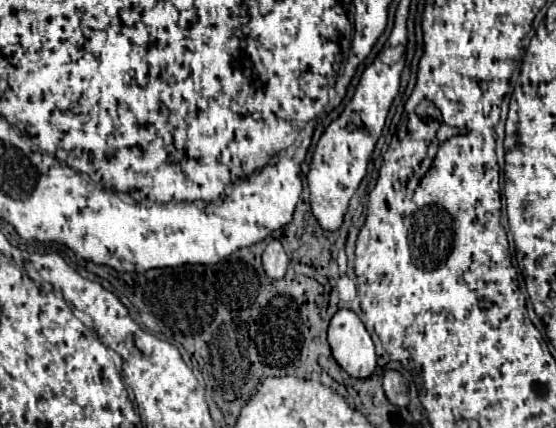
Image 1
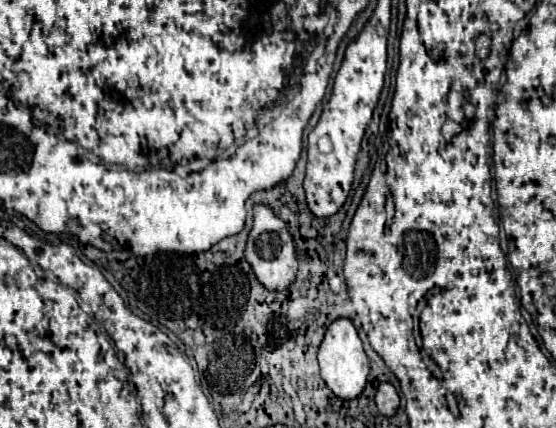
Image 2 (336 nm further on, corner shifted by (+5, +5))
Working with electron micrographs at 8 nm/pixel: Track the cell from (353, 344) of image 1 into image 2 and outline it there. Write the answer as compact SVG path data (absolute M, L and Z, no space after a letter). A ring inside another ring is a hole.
M338 318L328 326L326 336L324 336L324 340L320 344L320 350L318 350L318 362L320 362L324 382L328 384L328 388L338 398L352 400L358 394L362 394L362 390L366 388L368 372L370 372L370 360L364 352L362 340L360 340L360 336L358 336L350 318Z

